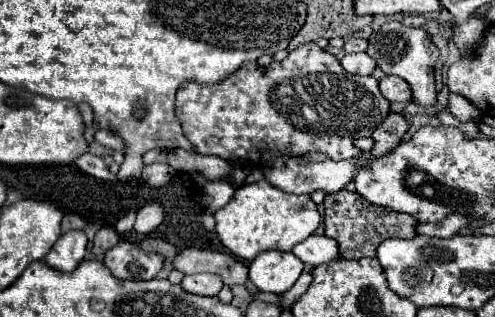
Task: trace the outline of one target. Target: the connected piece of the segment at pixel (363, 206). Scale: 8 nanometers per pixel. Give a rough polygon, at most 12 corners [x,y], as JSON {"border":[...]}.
{"border":[[359,193],[325,197],[325,235],[341,257],[375,257],[385,239],[415,235],[409,213]]}

